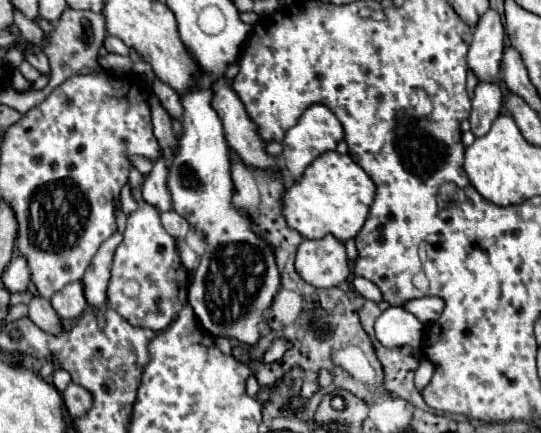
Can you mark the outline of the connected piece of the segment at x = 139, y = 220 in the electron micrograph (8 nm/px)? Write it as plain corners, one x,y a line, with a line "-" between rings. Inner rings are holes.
140,203
138,211
128,217
128,225
124,231
124,241
118,245
114,263
112,263
112,279
108,283
108,307
120,313
128,323
136,327
148,327
152,331
164,331
176,315
182,311
188,301
188,271
182,265
178,239
168,235
160,223
160,213
152,205

